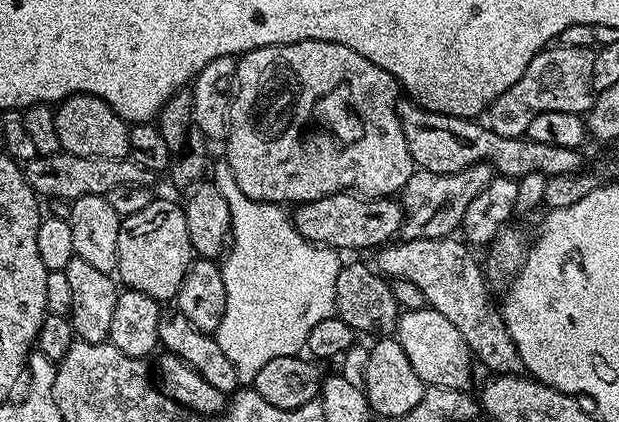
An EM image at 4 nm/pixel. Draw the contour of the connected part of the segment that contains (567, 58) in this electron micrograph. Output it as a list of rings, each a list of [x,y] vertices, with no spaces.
[[[550,45],[527,64],[527,72],[503,96],[499,96],[487,111],[487,125],[499,136],[520,138],[525,129],[539,116],[539,112],[571,112],[582,116],[593,106],[595,91],[591,71],[595,64],[595,53],[585,46]]]

